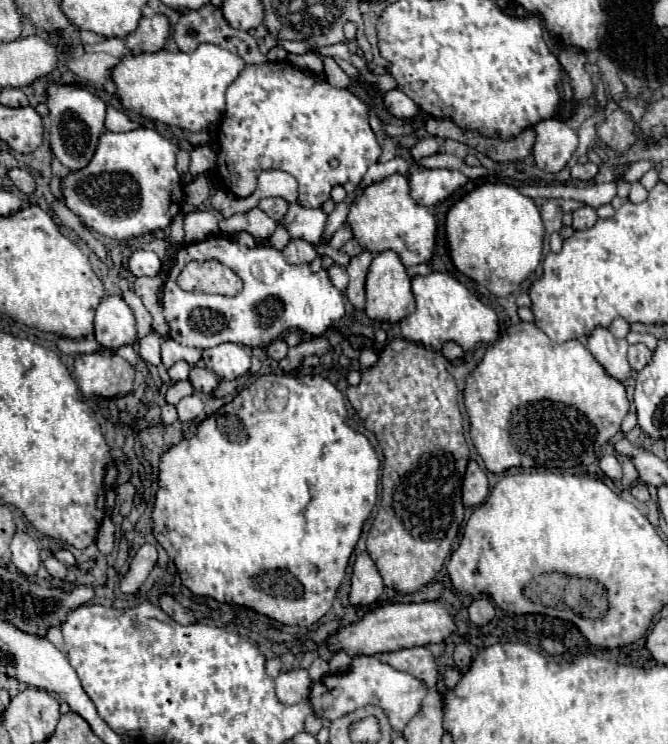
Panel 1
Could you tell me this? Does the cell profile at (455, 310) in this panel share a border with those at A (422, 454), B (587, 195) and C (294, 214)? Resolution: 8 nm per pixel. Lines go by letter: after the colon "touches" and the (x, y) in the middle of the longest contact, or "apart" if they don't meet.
A: touches (421, 344)
B: apart
C: apart

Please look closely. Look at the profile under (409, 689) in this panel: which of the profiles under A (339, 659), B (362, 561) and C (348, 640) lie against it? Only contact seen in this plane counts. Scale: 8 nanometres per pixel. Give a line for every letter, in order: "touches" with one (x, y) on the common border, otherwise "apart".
A: touches (344, 672)
B: apart
C: touches (365, 654)

